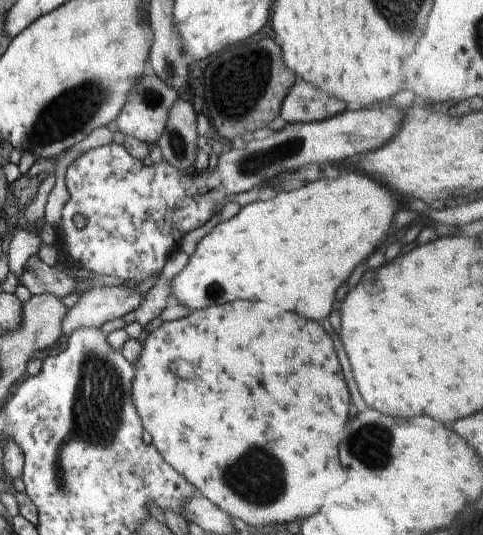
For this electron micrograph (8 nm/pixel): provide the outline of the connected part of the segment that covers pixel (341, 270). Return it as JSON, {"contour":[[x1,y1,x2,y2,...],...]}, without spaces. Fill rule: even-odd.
{"contour":[[337,170,337,172,333,172,329,176,324,175,323,178,317,181,301,184,290,191,281,190,277,192,273,199,252,202,241,207,237,215,229,221,217,224,212,232,206,234,197,243,196,249,191,257,189,256,188,263,184,266,184,269,172,278,170,282,172,298,176,298,180,303,183,303,191,312,206,309,207,307,224,305,241,298,243,300,263,300,263,302,271,302,271,304,277,302,277,306,283,306,283,310,287,310,287,312,297,312,297,314,301,314,301,316,305,316,309,320,323,320,333,310,337,288,341,284,345,284,347,278,349,278,349,274,361,262,365,262,377,250,377,246,381,246,385,242,387,234,389,234,389,228,393,224,393,216,395,216,395,212,401,206,403,207,400,200,397,200,393,196,393,192,389,188,383,186,379,181,370,178,367,173,360,170,345,172,345,174,341,170]]}

